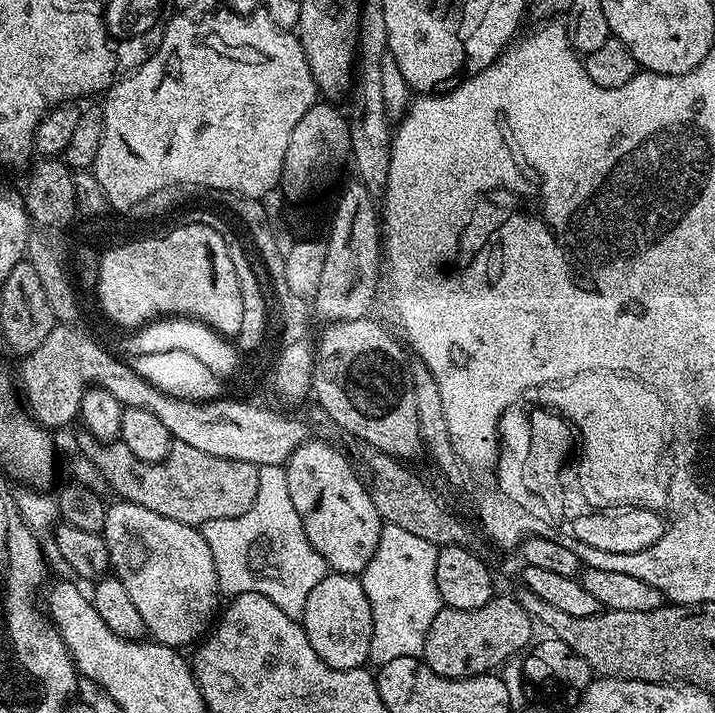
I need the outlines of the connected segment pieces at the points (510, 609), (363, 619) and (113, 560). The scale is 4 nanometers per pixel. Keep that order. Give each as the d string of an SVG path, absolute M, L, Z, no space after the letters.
M493 595L486 606L478 606L474 610L444 606L434 622L430 622L422 659L434 674L451 680L461 680L464 676L482 676L511 661L515 657L512 655L522 651L528 643L531 645L532 628L532 617L526 614L526 610L522 610L522 606L518 606L511 595Z
M343 572L324 576L322 582L310 590L310 598L306 598L302 623L306 638L310 638L310 646L314 646L314 654L318 654L318 658L331 668L350 670L369 663L374 618L370 614L366 590L356 576L345 576Z
M128 500L115 503L107 505L102 533L115 579L126 586L138 614L142 614L147 635L155 643L177 650L183 649L183 644L195 645L213 619L218 597L214 554L210 554L206 538L202 538L199 527L162 518L146 506Z

